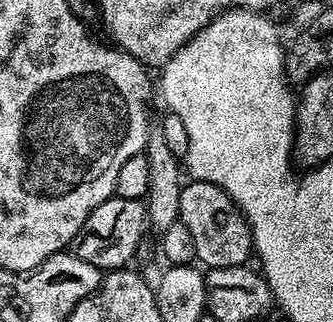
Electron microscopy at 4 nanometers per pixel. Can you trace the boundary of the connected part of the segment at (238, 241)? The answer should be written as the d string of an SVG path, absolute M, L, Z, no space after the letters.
M196 179L183 183L178 218L184 222L184 226L188 226L192 242L196 242L196 257L199 261L203 260L201 263L207 269L240 266L251 259L250 225L234 199L220 186Z

